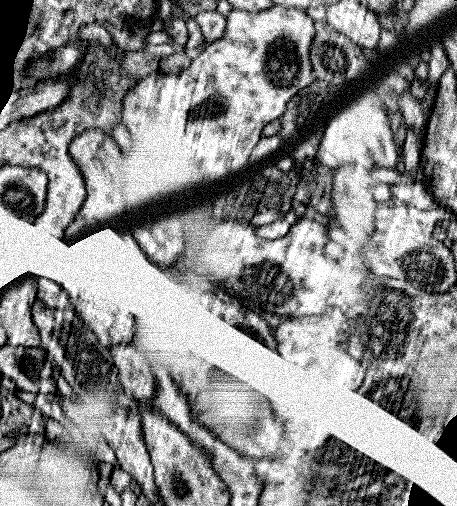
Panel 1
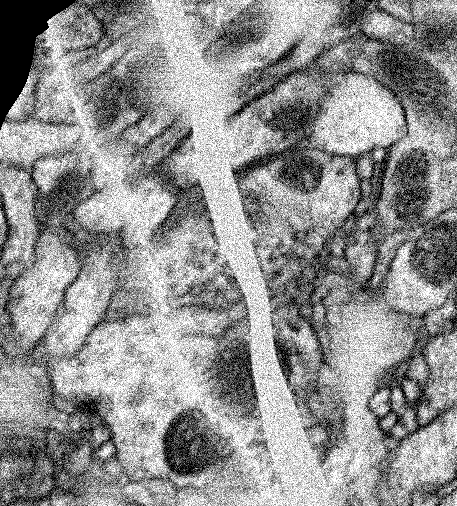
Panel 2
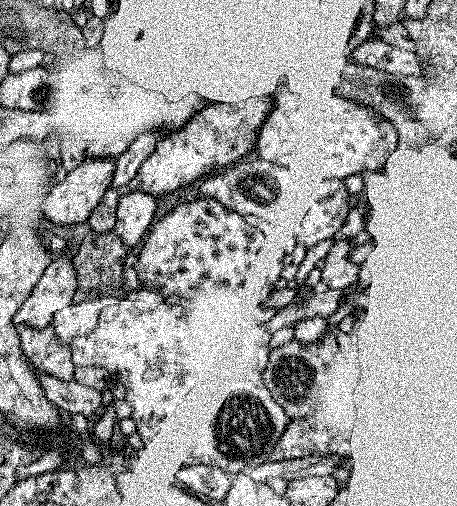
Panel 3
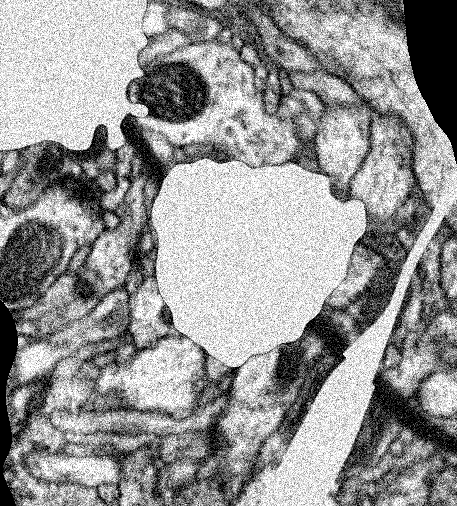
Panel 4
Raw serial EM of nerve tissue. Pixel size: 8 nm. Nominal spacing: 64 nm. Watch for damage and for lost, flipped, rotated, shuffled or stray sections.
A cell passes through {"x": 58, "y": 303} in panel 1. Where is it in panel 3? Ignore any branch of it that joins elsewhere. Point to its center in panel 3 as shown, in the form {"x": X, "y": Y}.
{"x": 73, "y": 147}

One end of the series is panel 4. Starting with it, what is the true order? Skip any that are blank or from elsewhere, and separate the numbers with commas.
4, 3, 2, 1

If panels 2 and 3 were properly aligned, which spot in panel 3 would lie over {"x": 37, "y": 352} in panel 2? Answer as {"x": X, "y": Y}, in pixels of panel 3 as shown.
{"x": 56, "y": 326}

